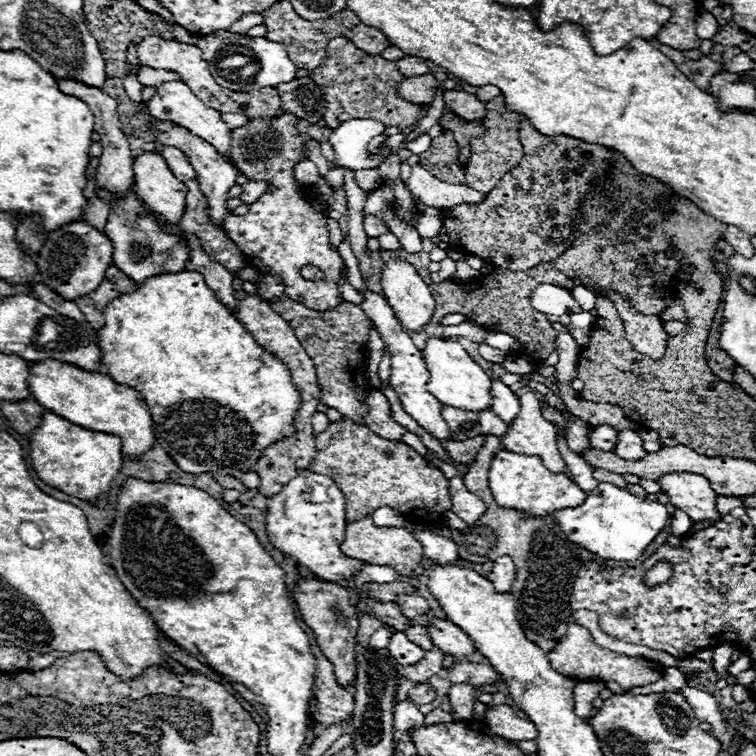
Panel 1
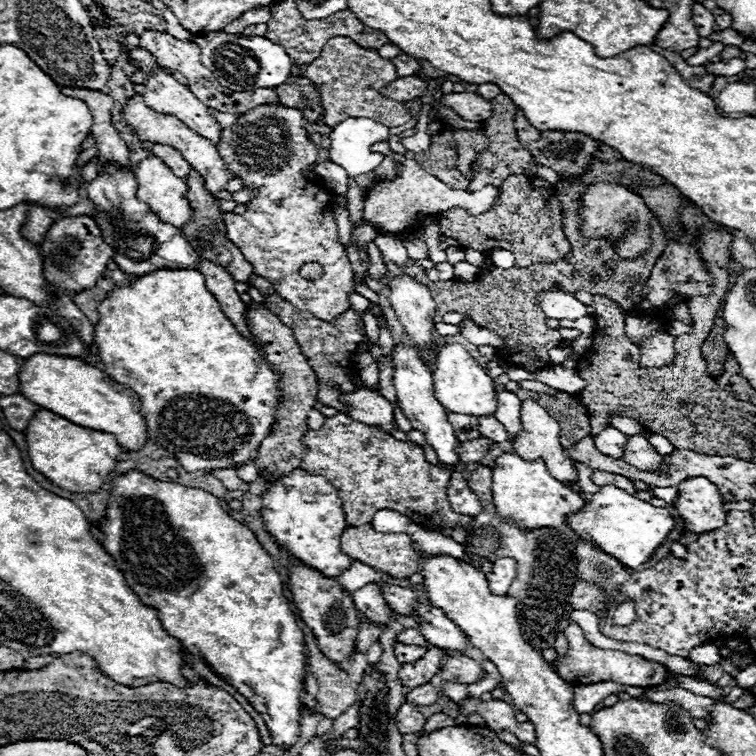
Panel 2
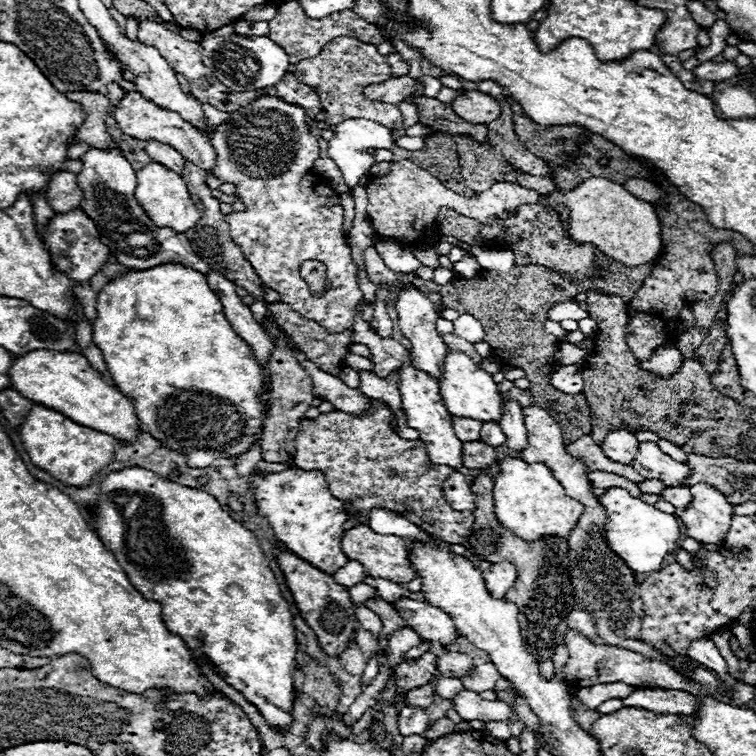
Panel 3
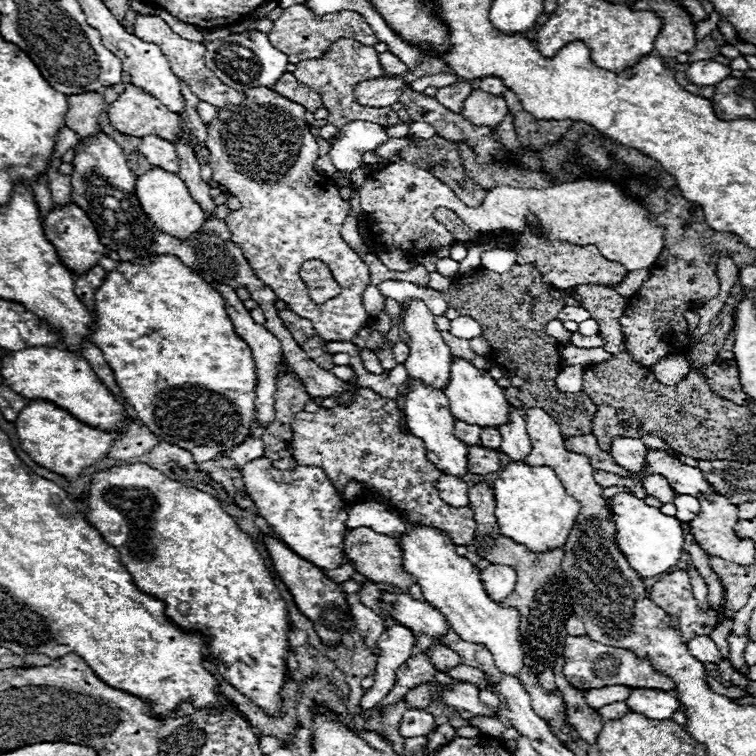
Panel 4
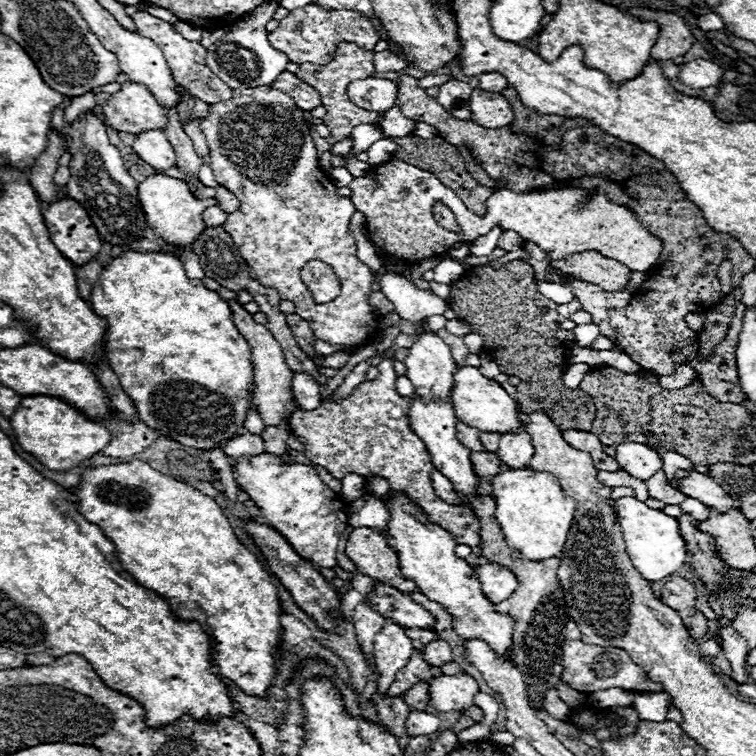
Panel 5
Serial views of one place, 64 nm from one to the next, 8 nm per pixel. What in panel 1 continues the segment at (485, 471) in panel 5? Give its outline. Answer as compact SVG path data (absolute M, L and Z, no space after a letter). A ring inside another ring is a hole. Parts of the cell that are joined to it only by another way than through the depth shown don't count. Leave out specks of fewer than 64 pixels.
M476 436L474 440L446 440L444 442L444 450L458 462L462 464L470 464L478 452L478 448L482 448L484 444L484 436Z

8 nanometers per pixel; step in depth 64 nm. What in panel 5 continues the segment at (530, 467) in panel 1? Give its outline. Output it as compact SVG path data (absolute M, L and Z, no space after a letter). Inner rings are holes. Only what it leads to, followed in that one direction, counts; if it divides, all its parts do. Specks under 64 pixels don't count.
M518 468L496 474L492 478L492 486L496 500L496 520L504 532L506 542L514 550L520 550L520 556L526 560L558 556L576 512L576 502L562 492L558 480L550 472Z

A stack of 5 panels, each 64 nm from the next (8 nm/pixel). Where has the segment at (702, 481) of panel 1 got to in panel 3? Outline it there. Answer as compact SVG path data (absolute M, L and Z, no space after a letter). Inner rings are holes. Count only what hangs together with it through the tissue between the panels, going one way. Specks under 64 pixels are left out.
M706 482L690 486L692 504L682 516L686 526L686 536L704 542L710 550L718 550L718 544L730 528L732 504L724 498L722 492L712 488Z

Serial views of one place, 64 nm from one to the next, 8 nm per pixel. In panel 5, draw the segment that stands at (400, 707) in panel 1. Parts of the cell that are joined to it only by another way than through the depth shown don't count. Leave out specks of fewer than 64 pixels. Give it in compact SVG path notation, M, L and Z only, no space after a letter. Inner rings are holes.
M412 710L406 718L406 734L408 736L430 736L440 730L440 720L434 714Z

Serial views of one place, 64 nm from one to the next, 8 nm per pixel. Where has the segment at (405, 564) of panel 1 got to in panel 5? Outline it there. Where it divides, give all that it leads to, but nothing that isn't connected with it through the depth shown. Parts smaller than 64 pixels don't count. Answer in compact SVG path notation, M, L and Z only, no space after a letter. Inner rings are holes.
M354 528L346 542L346 556L354 562L356 570L376 582L390 584L392 588L402 588L402 592L412 592L416 584L402 576L398 554L388 546L384 534L372 528Z

